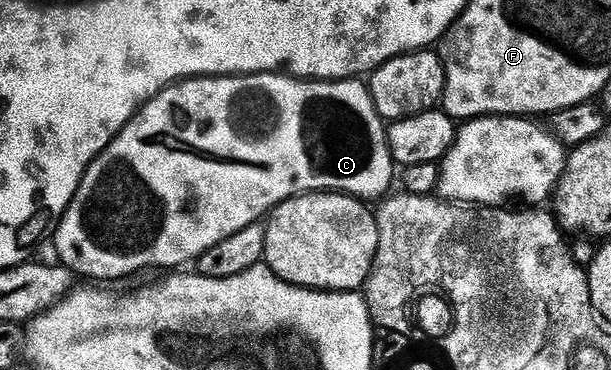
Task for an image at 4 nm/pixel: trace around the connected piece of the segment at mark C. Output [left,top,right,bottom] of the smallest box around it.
[54,73,396,283]

